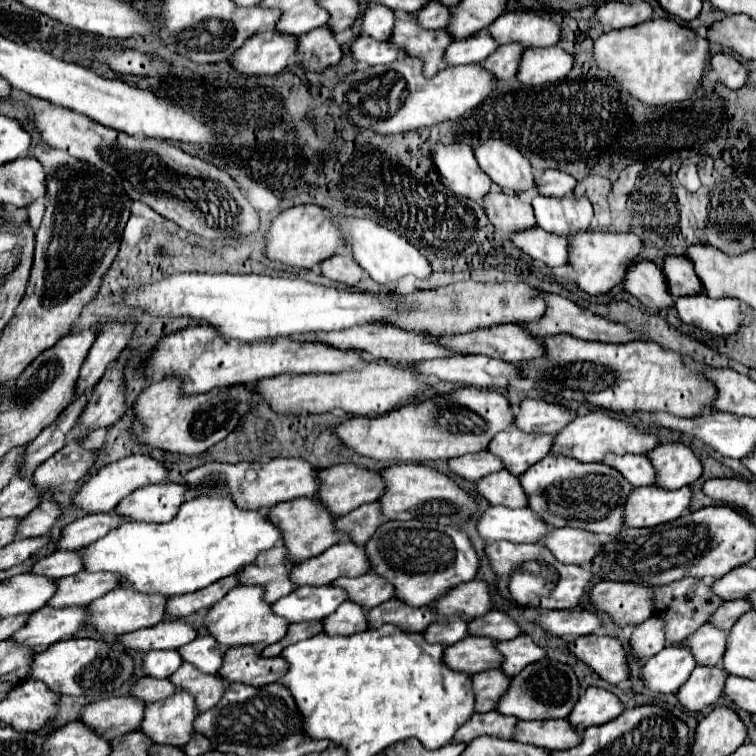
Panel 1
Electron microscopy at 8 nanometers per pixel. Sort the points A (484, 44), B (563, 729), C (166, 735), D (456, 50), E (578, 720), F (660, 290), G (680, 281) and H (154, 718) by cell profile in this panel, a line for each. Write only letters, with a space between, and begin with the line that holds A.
A D
B
C H
E
F
G

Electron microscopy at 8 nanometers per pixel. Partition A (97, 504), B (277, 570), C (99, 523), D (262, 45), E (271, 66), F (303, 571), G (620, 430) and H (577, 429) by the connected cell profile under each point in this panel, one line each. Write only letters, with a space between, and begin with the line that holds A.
A
B
C
D E
F
G H

